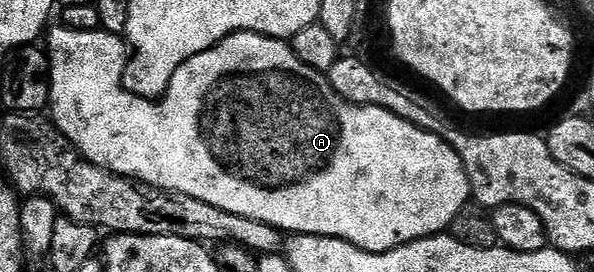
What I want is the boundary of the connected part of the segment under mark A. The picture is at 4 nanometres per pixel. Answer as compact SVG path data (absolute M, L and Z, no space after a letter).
M57 28L49 30L51 33L50 49L48 48L50 58L48 113L55 127L78 148L79 153L94 165L99 165L101 169L119 173L121 177L131 177L134 181L143 181L144 184L157 189L192 195L192 199L212 203L212 207L220 207L220 211L228 211L232 215L260 219L260 223L268 223L282 230L286 235L339 237L342 241L352 243L357 249L369 253L387 253L400 245L445 234L456 219L456 215L460 215L460 211L467 208L471 200L470 180L466 168L448 142L437 137L435 133L427 133L425 129L414 124L413 120L406 118L405 121L405 116L390 113L380 107L364 107L348 103L343 97L336 95L329 76L308 67L308 63L300 63L300 59L296 59L293 48L285 40L252 32L234 33L224 38L218 45L213 45L208 51L185 61L181 69L176 71L174 84L170 86L168 95L157 101L137 97L122 85L122 76L128 60L128 45L119 34Z

